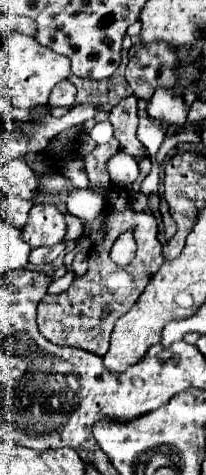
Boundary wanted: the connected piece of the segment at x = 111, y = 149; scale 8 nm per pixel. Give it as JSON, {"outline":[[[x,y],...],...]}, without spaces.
{"outline":[[[110,140],[108,144],[96,146],[90,154],[84,156],[84,164],[86,164],[86,172],[88,172],[88,180],[96,182],[96,184],[110,184],[108,172],[106,172],[106,160],[116,154],[120,150],[118,140]]]}

